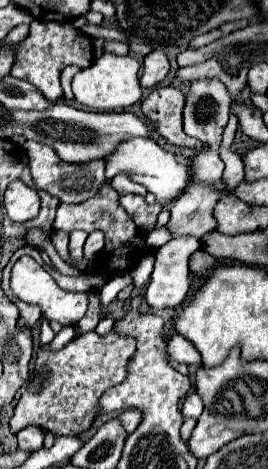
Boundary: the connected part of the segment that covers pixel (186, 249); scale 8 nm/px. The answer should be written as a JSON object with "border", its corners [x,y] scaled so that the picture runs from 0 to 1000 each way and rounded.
{"border":[[[720,503],[646,507],[578,537],[578,576],[541,618],[556,652],[608,661],[668,652],[713,614],[713,580],[698,567],[705,546],[750,529],[750,516]]]}

